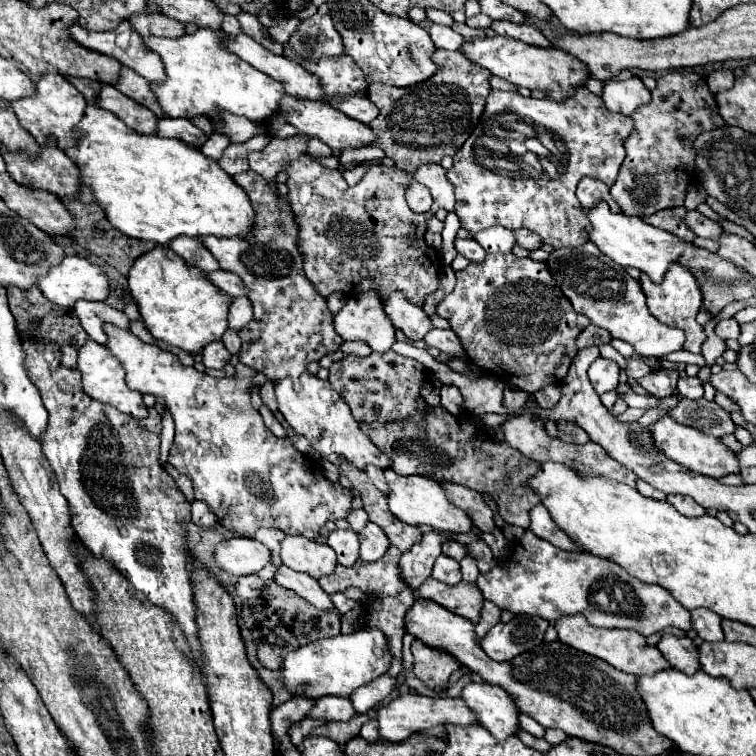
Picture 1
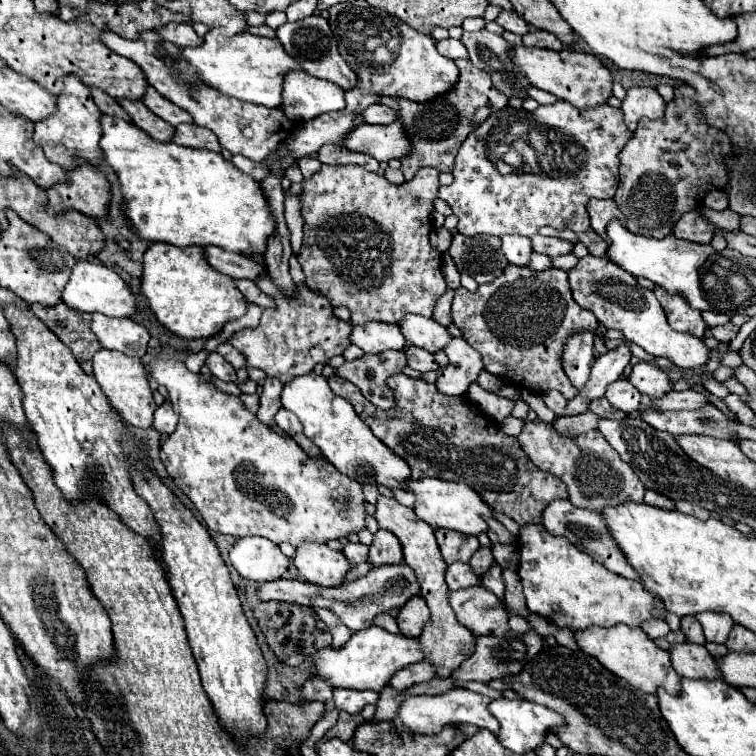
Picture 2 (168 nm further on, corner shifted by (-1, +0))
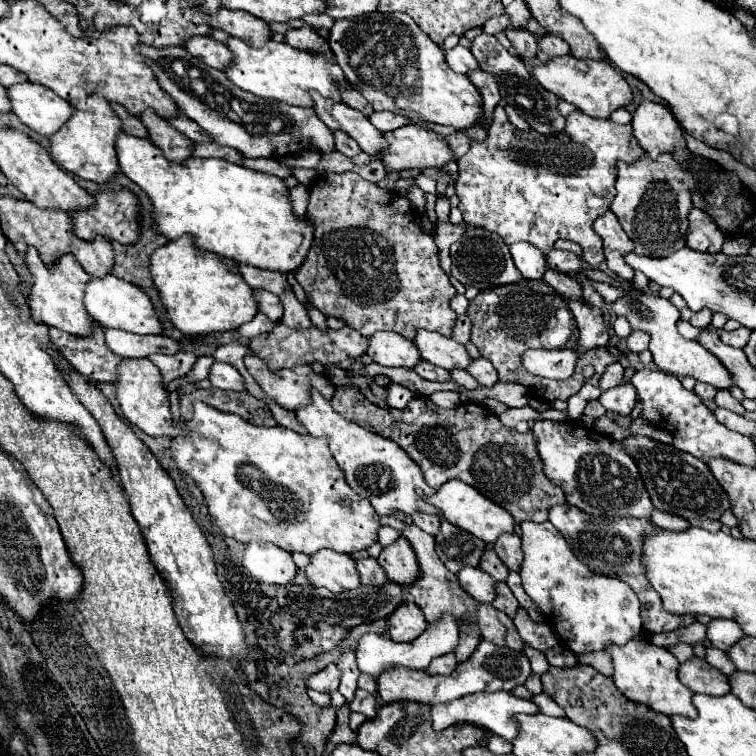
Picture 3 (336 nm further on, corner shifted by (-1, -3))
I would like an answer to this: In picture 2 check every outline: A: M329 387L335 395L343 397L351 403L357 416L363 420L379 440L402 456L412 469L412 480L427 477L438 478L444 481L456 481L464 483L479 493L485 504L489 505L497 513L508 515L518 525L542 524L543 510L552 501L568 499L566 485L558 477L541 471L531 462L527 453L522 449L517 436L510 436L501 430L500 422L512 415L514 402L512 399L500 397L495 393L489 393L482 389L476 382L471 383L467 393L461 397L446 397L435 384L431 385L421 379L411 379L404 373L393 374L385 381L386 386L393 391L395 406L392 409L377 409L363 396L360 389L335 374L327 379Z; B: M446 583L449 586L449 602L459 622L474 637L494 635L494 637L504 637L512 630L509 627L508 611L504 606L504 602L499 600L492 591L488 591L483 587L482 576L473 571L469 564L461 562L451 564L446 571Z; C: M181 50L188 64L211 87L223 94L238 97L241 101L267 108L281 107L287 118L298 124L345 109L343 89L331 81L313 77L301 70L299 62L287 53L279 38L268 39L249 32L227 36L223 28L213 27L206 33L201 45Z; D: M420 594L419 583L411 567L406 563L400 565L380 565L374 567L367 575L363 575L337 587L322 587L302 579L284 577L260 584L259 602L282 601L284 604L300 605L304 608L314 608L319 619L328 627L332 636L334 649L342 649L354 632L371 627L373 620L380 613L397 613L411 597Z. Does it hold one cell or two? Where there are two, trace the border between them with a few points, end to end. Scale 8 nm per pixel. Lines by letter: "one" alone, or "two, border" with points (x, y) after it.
A: two, border (467, 395), (472, 402), (498, 423)
B: two, border (481, 584), (465, 588), (450, 590)
C: two, border (300, 70), (291, 71), (283, 78), (280, 106)
D: two, border (314, 608), (322, 607), (330, 610), (353, 632)

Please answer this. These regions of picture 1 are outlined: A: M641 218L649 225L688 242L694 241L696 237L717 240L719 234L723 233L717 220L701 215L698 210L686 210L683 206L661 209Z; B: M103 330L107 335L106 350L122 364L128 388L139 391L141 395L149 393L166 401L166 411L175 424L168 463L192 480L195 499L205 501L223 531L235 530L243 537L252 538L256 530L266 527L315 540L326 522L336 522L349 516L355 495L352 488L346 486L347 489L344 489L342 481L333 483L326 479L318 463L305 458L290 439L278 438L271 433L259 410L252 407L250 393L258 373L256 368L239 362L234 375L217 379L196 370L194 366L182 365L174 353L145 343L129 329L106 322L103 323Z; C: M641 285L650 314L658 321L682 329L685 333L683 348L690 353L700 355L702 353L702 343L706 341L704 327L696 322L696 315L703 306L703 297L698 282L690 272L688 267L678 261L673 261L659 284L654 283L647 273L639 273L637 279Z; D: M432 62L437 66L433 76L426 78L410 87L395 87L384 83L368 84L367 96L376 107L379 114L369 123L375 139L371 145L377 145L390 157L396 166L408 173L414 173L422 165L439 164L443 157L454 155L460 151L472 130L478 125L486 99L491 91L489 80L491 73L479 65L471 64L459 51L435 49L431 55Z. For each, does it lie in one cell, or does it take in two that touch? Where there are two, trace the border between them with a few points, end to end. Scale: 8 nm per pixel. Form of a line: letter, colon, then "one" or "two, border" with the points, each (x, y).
A: two, border (687, 210), (682, 220), (695, 237)
B: one
C: one
D: one

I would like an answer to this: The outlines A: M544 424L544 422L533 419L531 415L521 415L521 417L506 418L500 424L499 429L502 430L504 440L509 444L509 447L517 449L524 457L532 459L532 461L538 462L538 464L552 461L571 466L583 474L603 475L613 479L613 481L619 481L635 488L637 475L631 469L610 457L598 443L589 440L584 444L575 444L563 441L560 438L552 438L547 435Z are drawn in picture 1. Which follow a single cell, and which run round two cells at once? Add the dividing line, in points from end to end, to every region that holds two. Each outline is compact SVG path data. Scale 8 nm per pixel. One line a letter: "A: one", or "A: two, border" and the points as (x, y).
A: one

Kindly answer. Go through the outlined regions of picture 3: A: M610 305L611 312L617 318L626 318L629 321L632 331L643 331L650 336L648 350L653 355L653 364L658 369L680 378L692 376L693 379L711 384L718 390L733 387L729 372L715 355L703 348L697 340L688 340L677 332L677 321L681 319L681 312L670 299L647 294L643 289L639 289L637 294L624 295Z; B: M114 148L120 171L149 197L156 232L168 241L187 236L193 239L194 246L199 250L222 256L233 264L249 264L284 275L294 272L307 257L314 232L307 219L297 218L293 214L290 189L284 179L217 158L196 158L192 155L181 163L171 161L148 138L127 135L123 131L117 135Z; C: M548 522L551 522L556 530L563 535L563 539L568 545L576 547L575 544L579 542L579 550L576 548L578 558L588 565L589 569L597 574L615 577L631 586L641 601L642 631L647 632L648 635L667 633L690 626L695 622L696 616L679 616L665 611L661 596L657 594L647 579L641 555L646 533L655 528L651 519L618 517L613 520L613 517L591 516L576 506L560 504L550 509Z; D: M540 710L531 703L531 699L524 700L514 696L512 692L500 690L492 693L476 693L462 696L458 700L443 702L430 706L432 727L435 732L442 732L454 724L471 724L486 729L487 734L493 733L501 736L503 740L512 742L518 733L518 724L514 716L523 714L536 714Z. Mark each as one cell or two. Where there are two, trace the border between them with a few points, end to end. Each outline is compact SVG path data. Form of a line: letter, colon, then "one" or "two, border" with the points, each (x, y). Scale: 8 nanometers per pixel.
A: one
B: one
C: one
D: one

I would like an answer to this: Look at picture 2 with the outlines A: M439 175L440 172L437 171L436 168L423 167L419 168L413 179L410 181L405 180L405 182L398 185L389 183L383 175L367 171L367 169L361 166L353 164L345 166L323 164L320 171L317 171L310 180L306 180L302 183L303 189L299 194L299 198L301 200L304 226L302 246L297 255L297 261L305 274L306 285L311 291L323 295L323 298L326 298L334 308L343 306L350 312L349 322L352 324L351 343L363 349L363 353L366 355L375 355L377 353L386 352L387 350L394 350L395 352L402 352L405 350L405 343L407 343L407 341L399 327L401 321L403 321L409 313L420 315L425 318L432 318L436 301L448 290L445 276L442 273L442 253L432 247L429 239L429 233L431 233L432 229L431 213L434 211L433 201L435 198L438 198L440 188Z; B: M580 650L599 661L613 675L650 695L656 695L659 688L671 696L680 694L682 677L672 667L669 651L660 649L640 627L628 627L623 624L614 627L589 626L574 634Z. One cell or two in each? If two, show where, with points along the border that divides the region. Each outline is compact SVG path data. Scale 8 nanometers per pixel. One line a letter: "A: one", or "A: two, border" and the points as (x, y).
A: two, border (352, 325), (369, 323), (372, 320), (398, 325)
B: one

